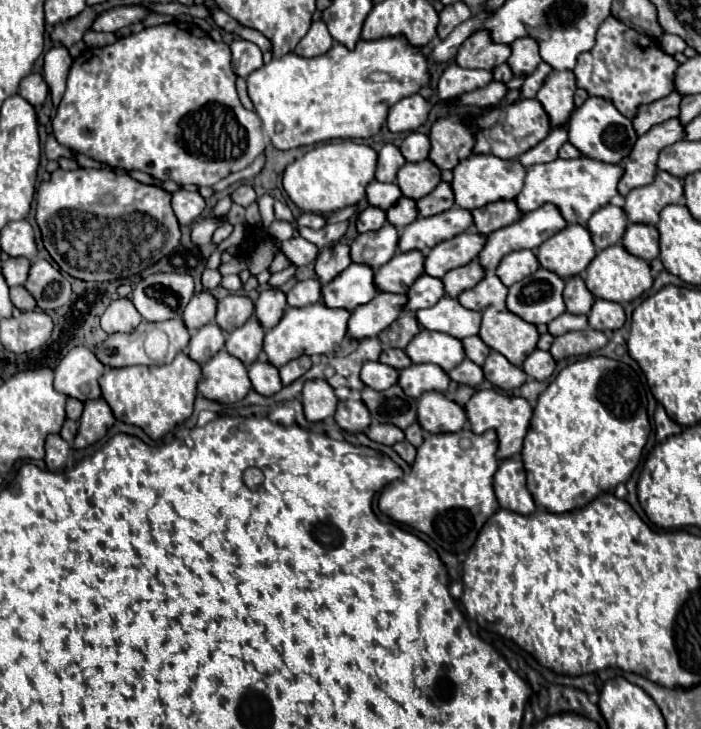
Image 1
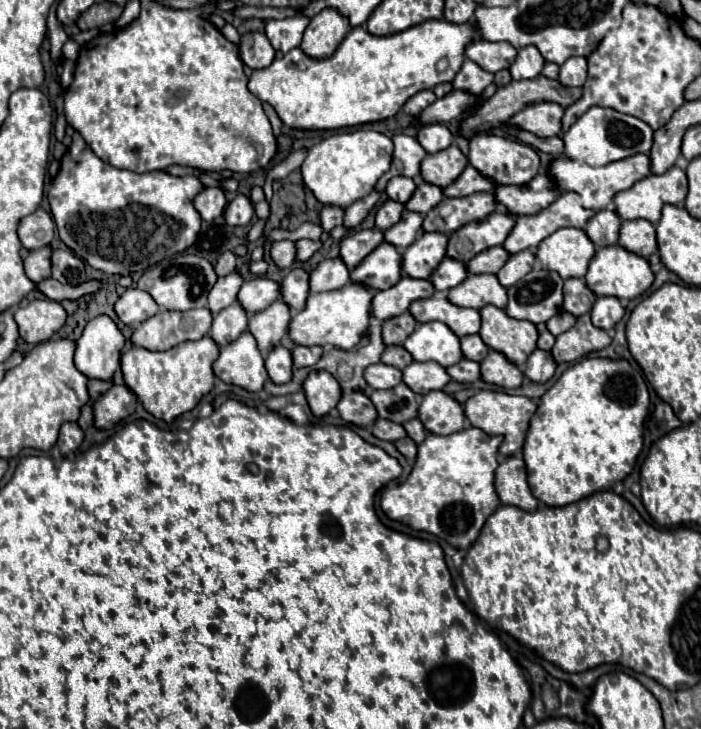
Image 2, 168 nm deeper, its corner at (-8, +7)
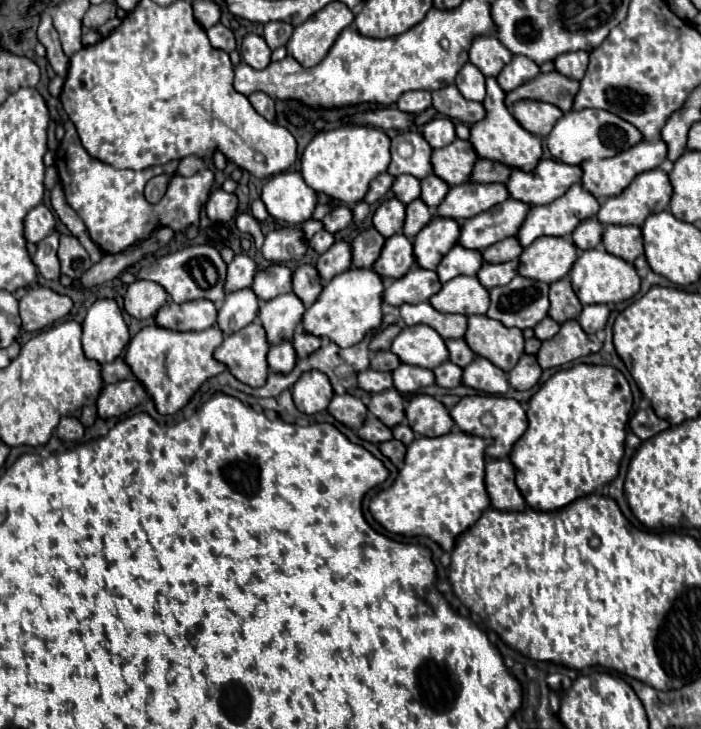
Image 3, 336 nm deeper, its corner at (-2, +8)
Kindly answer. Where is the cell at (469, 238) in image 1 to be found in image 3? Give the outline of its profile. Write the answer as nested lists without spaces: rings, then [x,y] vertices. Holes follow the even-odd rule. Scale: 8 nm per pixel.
[[[507,198],[499,206],[467,218],[461,226],[457,244],[467,250],[485,250],[503,238],[515,236],[515,230],[519,230],[519,222],[523,222],[523,214],[527,214],[527,210],[529,206],[523,206],[523,202]]]

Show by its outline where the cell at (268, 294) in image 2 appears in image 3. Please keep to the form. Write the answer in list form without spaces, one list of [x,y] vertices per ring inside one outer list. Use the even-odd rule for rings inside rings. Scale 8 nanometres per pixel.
[[[273,264],[255,274],[251,290],[255,292],[259,302],[271,300],[285,292],[291,292],[291,270],[283,264]]]

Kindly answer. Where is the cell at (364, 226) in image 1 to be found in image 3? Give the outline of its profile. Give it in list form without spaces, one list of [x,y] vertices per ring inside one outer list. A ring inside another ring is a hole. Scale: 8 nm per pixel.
[[[397,198],[383,200],[379,208],[373,214],[373,226],[377,232],[381,232],[385,238],[401,232],[405,218],[405,204],[401,204]]]

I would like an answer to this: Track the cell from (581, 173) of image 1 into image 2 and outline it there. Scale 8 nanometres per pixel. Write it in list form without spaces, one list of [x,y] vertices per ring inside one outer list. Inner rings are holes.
[[[631,155],[627,159],[619,159],[619,161],[613,161],[609,165],[603,165],[603,167],[593,167],[593,165],[587,165],[587,163],[581,163],[581,161],[561,157],[561,159],[555,159],[551,163],[549,173],[555,177],[561,191],[579,193],[583,197],[583,205],[587,209],[601,211],[611,203],[611,199],[617,191],[629,189],[635,181],[647,177],[651,171],[649,171],[649,155]]]

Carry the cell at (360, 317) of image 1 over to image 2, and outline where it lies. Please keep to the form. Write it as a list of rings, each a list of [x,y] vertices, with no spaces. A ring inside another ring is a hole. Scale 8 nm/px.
[[[403,277],[397,285],[377,291],[373,297],[373,317],[377,319],[391,319],[409,309],[409,305],[417,299],[433,297],[435,289],[429,279],[413,279]]]

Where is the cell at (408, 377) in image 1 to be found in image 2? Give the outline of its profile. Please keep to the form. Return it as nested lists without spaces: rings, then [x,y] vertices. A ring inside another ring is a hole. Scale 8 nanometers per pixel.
[[[413,361],[409,367],[403,369],[403,383],[419,395],[425,395],[433,389],[443,389],[449,381],[451,379],[447,371],[435,361],[425,361],[425,363]]]

